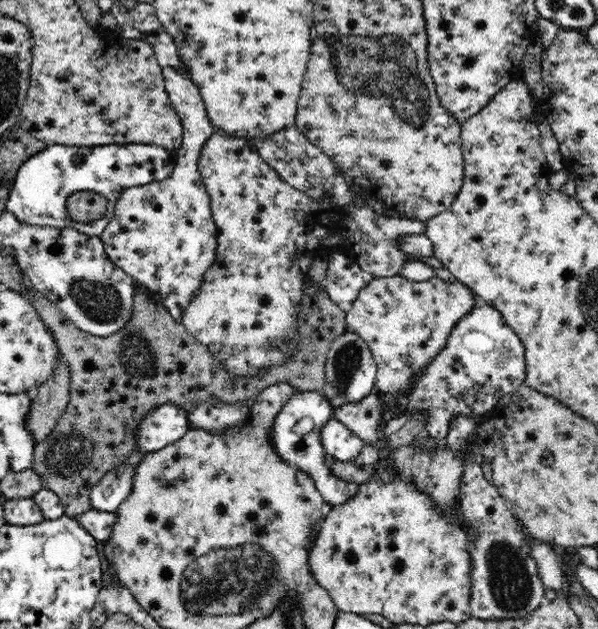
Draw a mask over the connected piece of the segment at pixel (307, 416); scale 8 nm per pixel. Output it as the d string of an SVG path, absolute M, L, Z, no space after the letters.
M297 391L289 397L289 401L283 406L274 421L272 445L275 445L276 452L289 465L311 474L311 478L316 483L317 490L325 502L337 507L337 505L348 503L353 497L357 497L359 485L347 483L335 476L331 471L331 466L325 460L325 448L323 448L323 444L319 443L319 433L326 421L332 418L333 412L333 408L326 403L325 396L321 395L321 391Z

